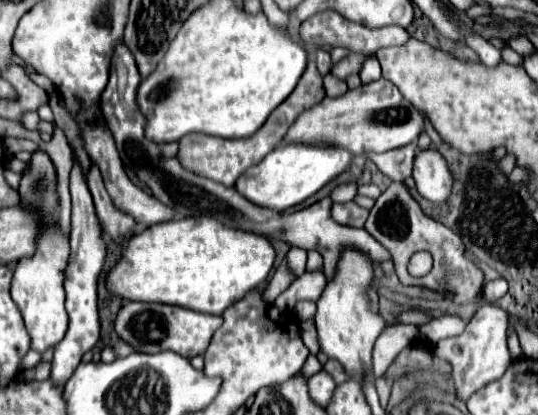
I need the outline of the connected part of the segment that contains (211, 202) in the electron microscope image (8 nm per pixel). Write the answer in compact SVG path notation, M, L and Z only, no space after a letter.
M119 43L115 47L113 61L111 61L109 85L105 87L105 91L101 95L101 111L107 119L107 125L111 129L111 135L115 139L115 145L117 145L123 165L125 167L131 165L135 169L135 173L141 177L141 181L147 183L153 197L157 197L167 207L173 207L173 211L177 211L179 217L193 217L193 215L195 217L211 217L211 219L217 219L219 223L223 223L225 227L259 233L259 235L265 235L267 239L285 241L285 243L291 243L291 245L303 247L303 249L317 249L323 255L327 279L333 277L335 265L337 265L337 259L339 259L339 253L343 247L357 247L363 253L367 253L373 261L389 261L391 259L389 251L383 249L365 229L353 229L353 227L343 227L343 225L335 223L329 215L329 209L331 209L329 197L323 197L317 203L313 203L301 211L295 211L291 215L283 215L273 209L265 209L265 207L257 207L257 205L249 203L233 187L225 187L221 183L215 183L215 181L209 181L205 177L185 171L175 157L161 159L159 145L151 143L143 135L145 117L141 115L137 101L135 101L139 83L141 83L141 77L139 77L139 71L137 71L131 51L123 43Z

